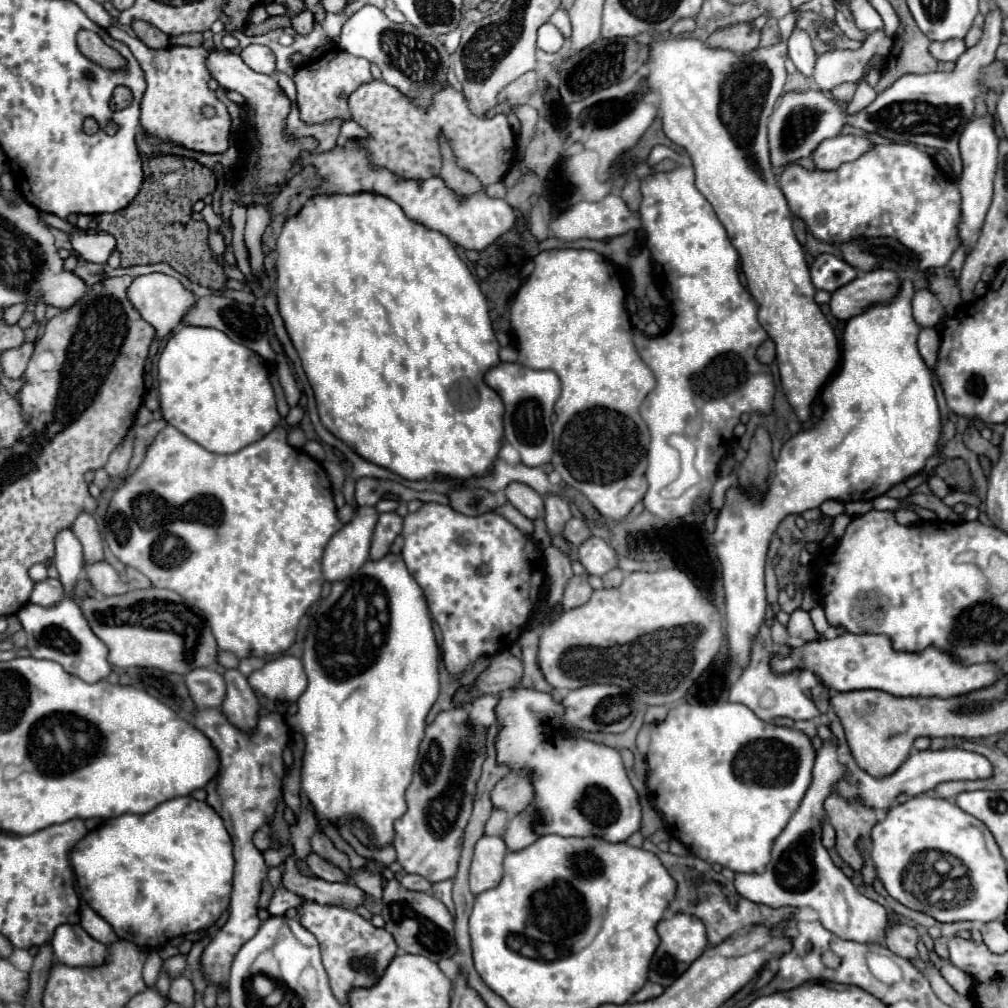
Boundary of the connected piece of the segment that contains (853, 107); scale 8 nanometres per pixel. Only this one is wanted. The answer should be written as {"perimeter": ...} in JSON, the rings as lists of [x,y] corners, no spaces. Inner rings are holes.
{"perimeter":[[[865,77],[857,83],[857,93],[853,95],[853,99],[851,99],[851,103],[847,105],[847,113],[857,113],[857,111],[861,111],[863,107],[867,107],[871,101],[873,101],[873,97],[875,97],[875,91],[865,83]]]}

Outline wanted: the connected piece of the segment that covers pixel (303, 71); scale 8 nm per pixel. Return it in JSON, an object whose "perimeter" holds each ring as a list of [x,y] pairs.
{"perimeter":[[[331,49],[323,57],[299,67],[293,81],[297,85],[297,107],[299,107],[301,121],[305,121],[307,125],[321,125],[331,119],[351,121],[347,97],[361,83],[367,83],[371,79],[373,77],[369,73],[369,61],[355,57],[343,49]]]}

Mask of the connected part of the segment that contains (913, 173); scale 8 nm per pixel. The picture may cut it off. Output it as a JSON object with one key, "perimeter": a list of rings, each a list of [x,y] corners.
{"perimeter":[[[909,143],[875,145],[857,161],[843,163],[835,171],[805,171],[791,165],[779,177],[783,195],[793,211],[807,223],[807,229],[821,241],[843,243],[853,237],[893,237],[907,249],[919,255],[919,269],[941,269],[949,263],[955,249],[961,247],[959,239],[959,203],[961,195],[955,181],[949,181],[933,163],[933,159]]]}

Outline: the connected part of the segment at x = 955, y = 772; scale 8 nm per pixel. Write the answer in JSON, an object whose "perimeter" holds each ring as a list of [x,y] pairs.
{"perimeter":[[[925,749],[925,751],[917,751],[895,773],[885,775],[885,777],[871,777],[869,773],[859,769],[853,761],[849,761],[847,767],[851,769],[851,779],[837,783],[839,793],[845,799],[853,799],[853,797],[859,795],[867,807],[875,807],[875,809],[889,809],[889,803],[899,793],[907,793],[909,797],[915,797],[915,795],[931,791],[935,785],[945,783],[945,781],[989,779],[991,777],[991,763],[983,755],[963,751],[963,749],[939,749],[939,751]]]}

